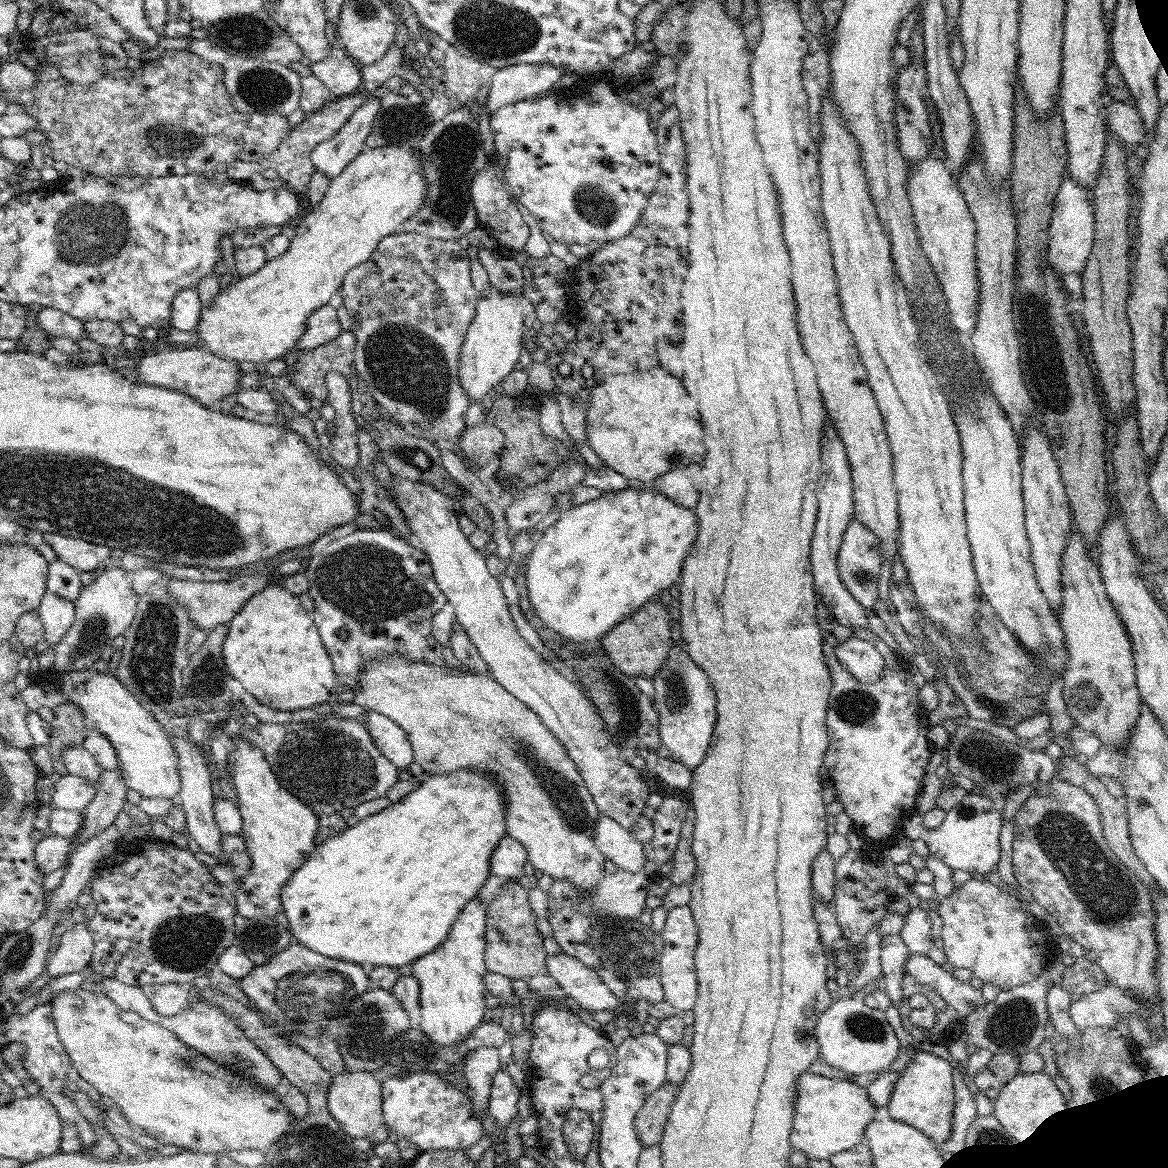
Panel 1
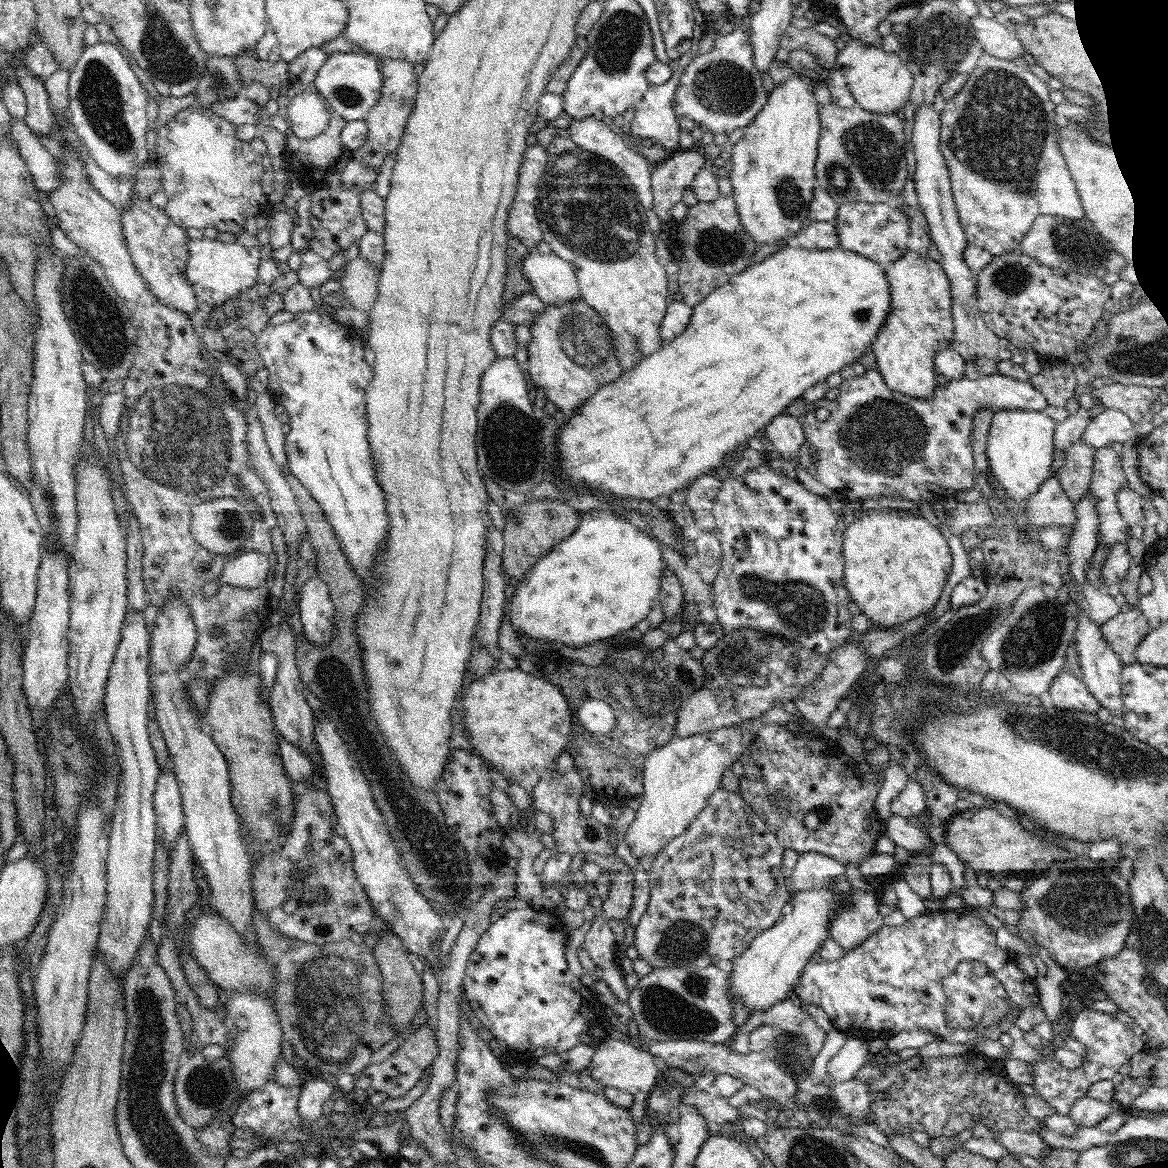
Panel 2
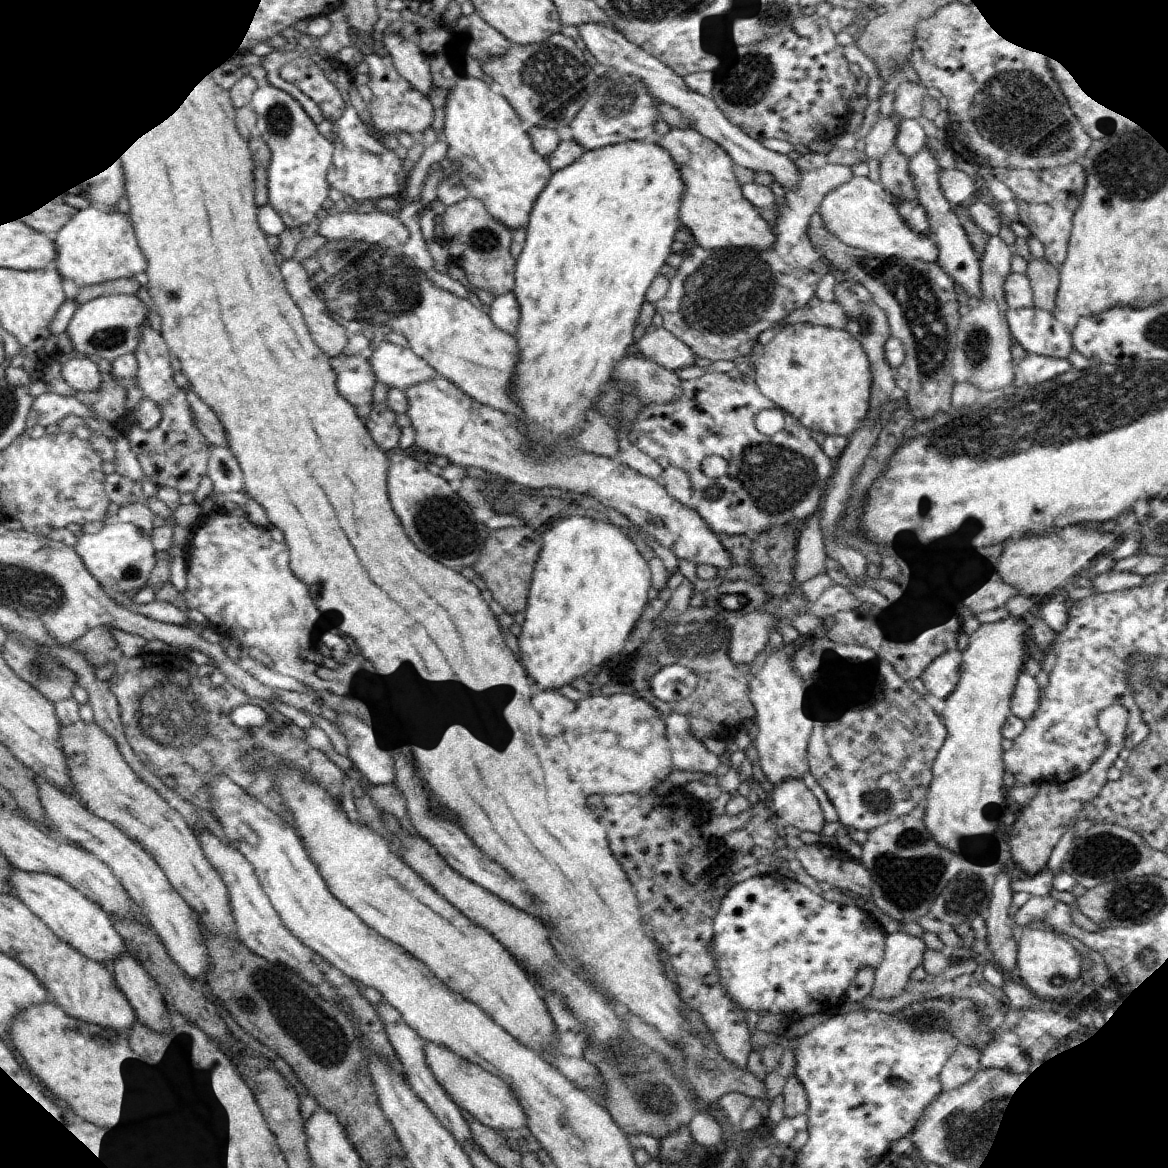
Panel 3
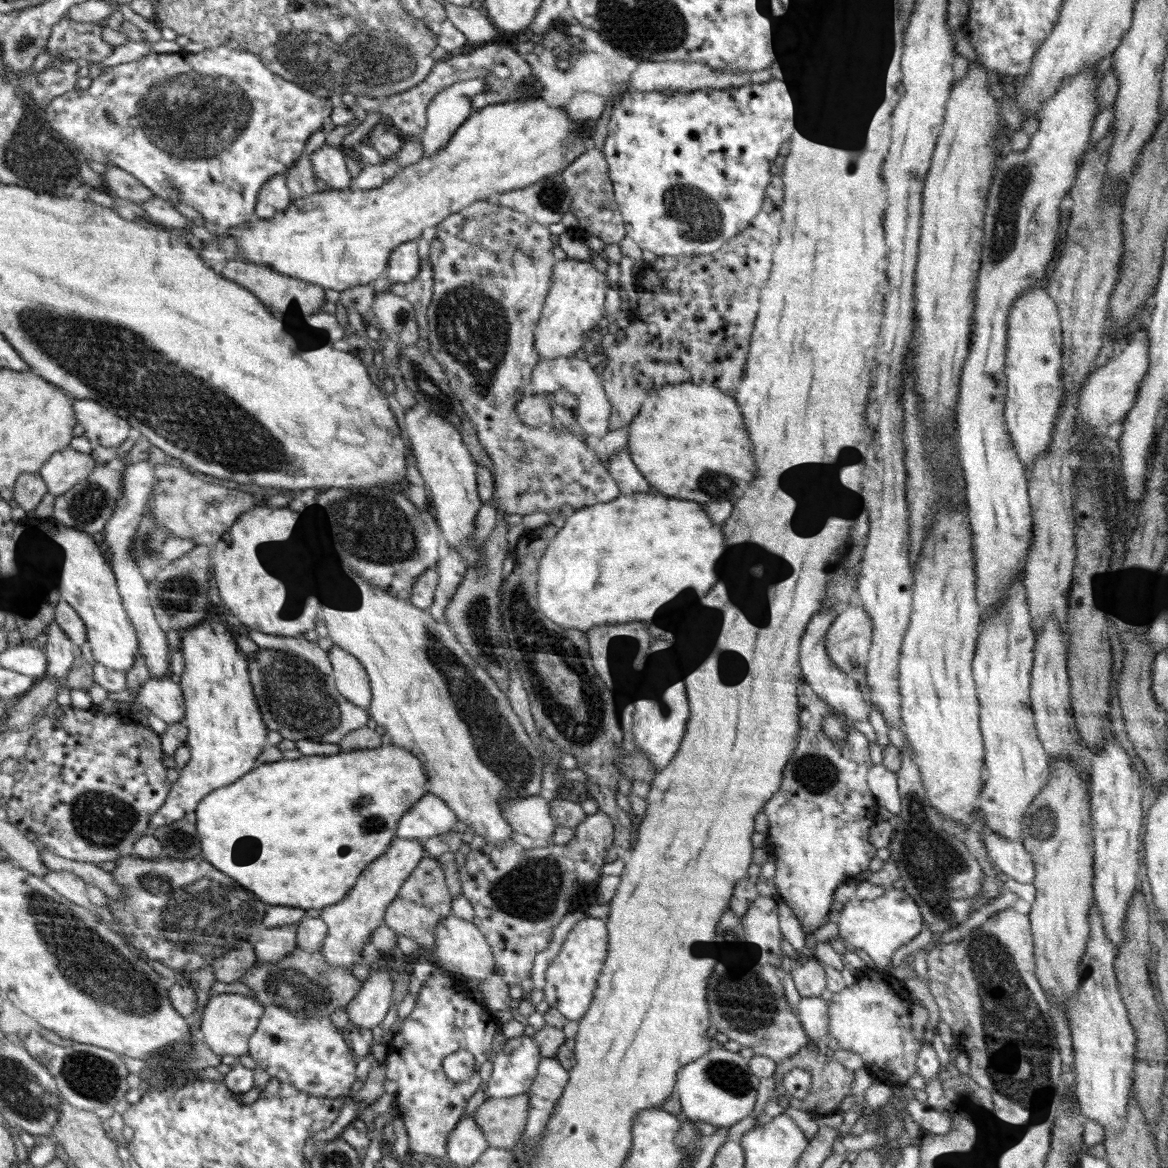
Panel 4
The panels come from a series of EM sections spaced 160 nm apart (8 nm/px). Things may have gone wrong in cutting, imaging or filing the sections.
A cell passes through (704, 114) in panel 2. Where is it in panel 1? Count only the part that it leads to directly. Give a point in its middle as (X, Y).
(503, 1105)

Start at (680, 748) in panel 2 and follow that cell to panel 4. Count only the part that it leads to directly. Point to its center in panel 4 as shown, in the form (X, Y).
(576, 303)

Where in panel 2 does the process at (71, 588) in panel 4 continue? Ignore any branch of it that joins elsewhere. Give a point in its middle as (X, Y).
(1019, 450)

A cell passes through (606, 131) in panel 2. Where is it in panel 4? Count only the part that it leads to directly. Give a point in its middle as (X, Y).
(461, 947)

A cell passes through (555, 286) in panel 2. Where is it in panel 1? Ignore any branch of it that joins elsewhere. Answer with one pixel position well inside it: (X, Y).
(621, 847)

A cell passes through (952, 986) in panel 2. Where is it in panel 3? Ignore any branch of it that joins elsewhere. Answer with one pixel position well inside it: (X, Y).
(1160, 795)

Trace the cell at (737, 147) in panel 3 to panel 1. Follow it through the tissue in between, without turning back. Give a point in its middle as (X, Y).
(196, 798)

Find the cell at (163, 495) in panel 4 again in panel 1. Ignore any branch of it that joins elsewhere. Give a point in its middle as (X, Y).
(211, 605)

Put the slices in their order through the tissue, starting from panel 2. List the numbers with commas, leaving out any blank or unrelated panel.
2, 3, 1, 4

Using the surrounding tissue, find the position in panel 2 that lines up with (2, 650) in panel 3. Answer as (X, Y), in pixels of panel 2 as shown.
(81, 283)

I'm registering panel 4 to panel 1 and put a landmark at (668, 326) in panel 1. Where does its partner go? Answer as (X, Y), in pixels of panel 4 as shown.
(732, 357)

